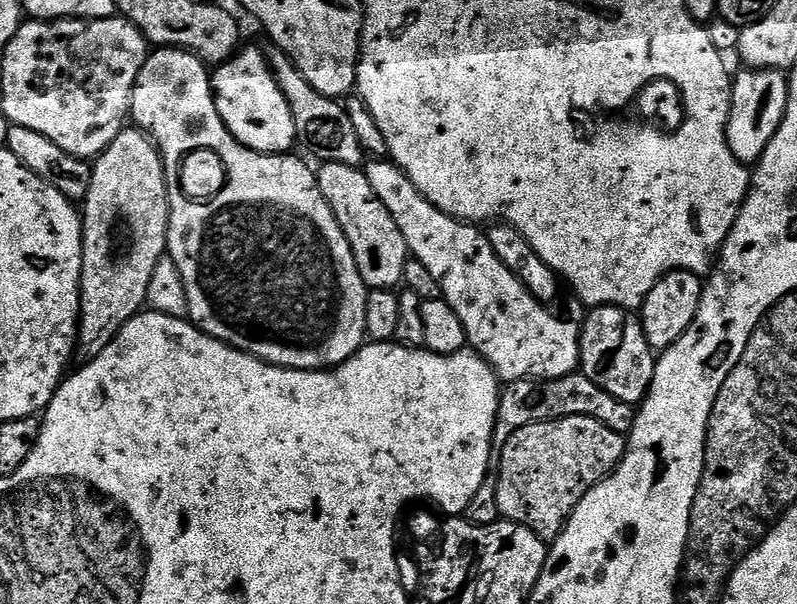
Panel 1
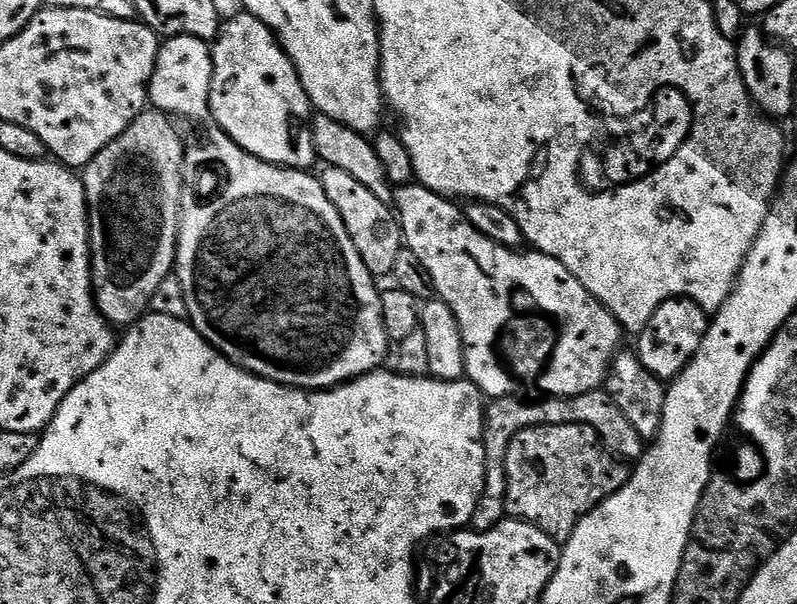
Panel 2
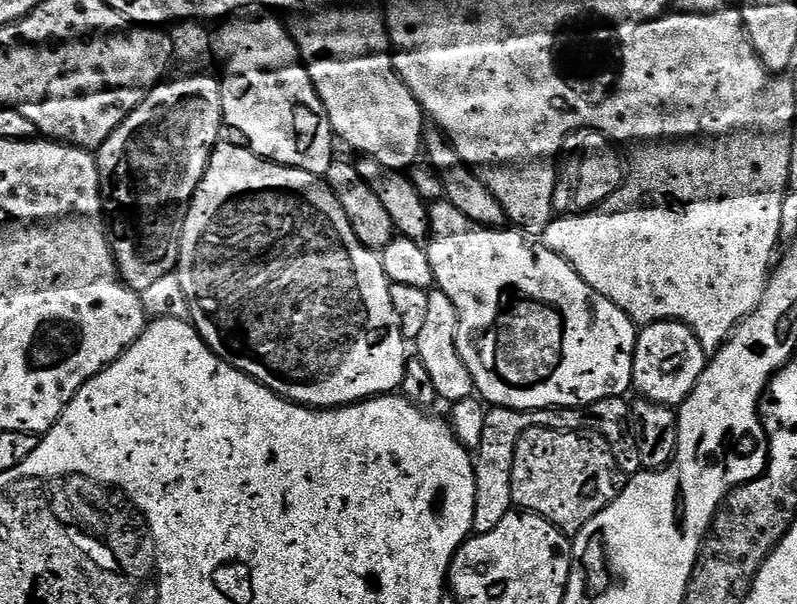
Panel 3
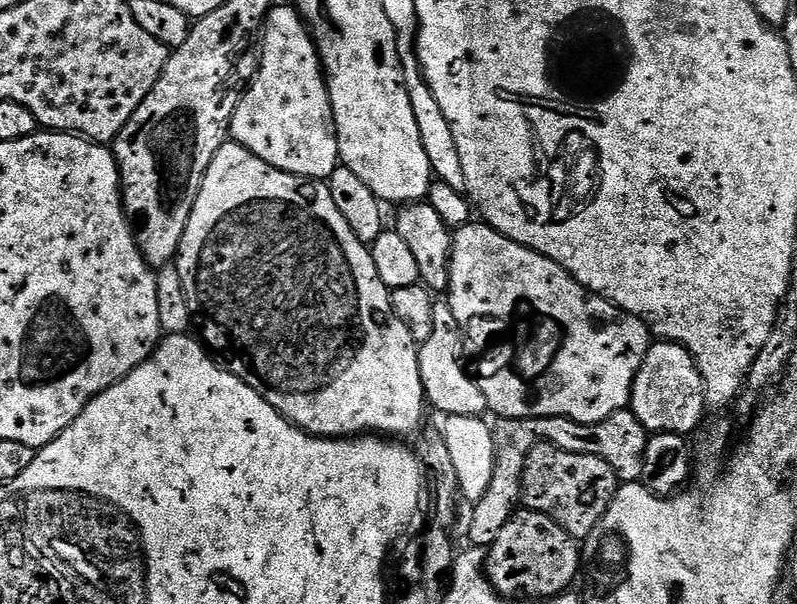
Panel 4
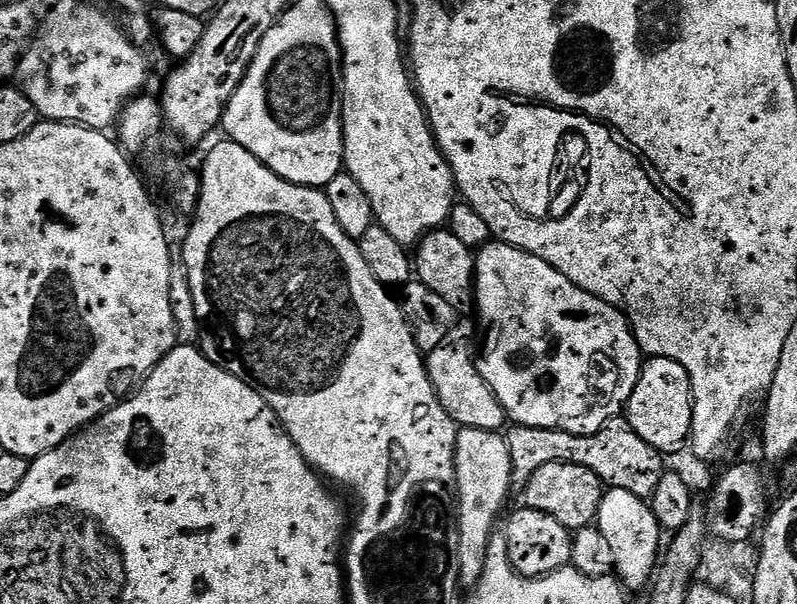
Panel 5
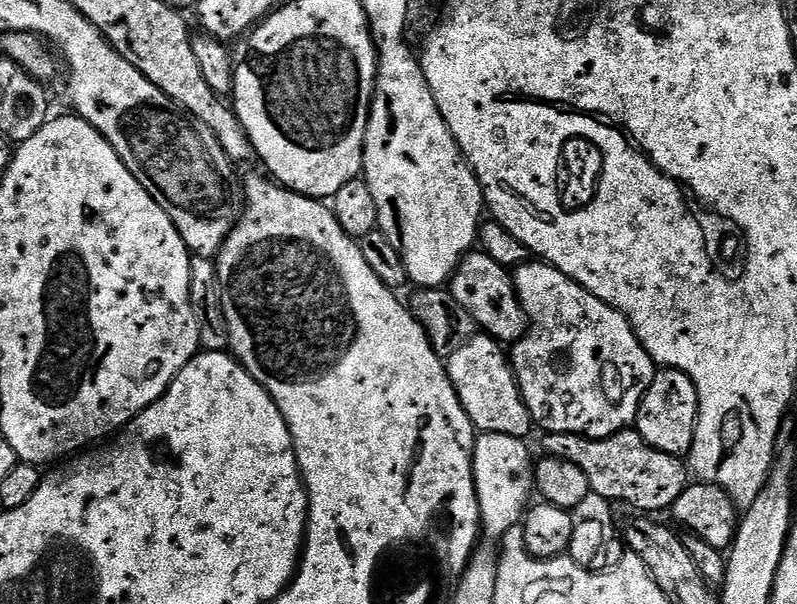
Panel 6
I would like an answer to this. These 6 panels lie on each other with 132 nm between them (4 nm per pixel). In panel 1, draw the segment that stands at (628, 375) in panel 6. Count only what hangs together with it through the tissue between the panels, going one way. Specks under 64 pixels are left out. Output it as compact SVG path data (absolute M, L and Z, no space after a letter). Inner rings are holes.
M384 162L373 163L376 165L366 172L378 202L382 202L384 209L394 218L411 259L422 262L422 266L426 266L426 270L430 270L438 282L440 296L452 307L454 314L458 314L464 333L468 336L468 344L481 360L488 363L497 381L513 382L531 378L536 382L547 382L575 373L580 367L581 329L568 320L551 316L547 312L549 309L535 300L517 276L497 259L479 227L447 216L417 192L402 169L391 162L386 162L386 165L380 163Z

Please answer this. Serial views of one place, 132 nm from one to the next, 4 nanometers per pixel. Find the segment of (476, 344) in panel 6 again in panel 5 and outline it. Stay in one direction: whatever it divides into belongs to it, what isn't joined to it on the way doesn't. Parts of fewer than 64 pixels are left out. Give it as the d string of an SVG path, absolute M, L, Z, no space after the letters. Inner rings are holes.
M449 342L427 353L426 363L432 383L440 395L452 419L457 425L465 428L477 428L492 432L500 432L505 427L506 413L499 398L495 396L487 380L479 370L477 361L472 360L472 348L468 344Z

